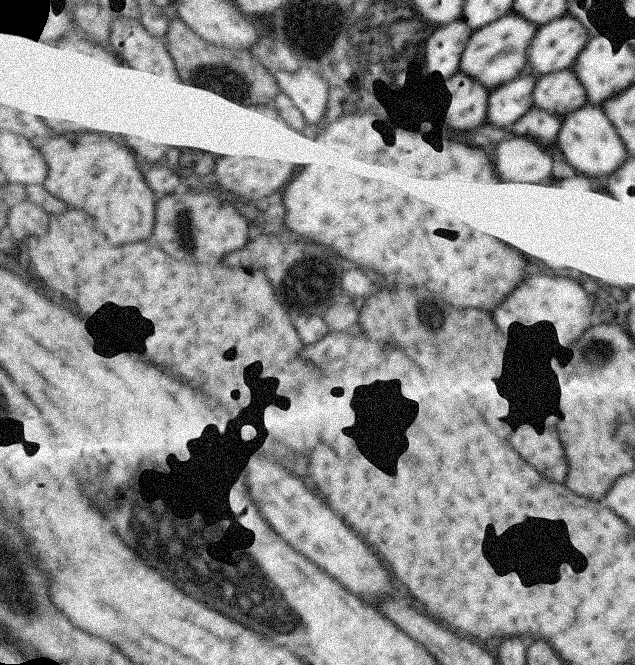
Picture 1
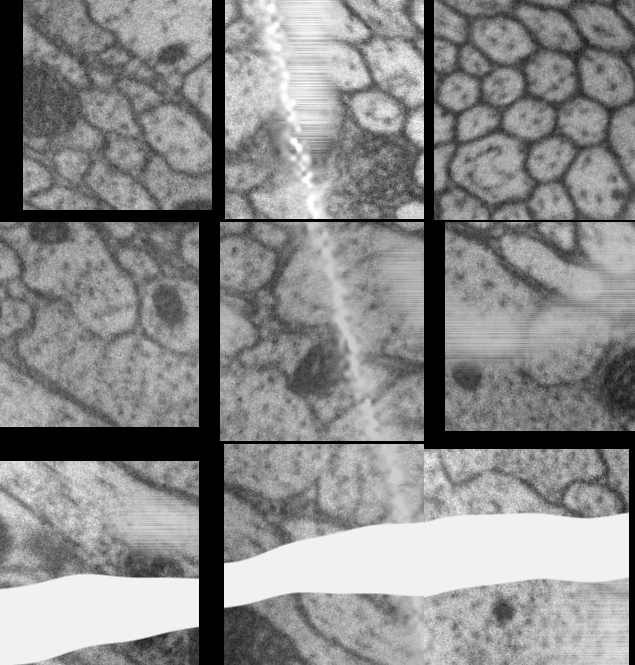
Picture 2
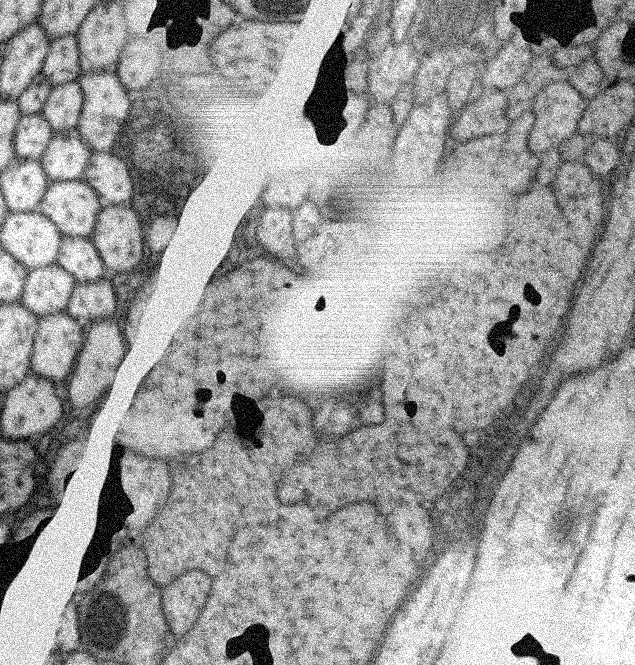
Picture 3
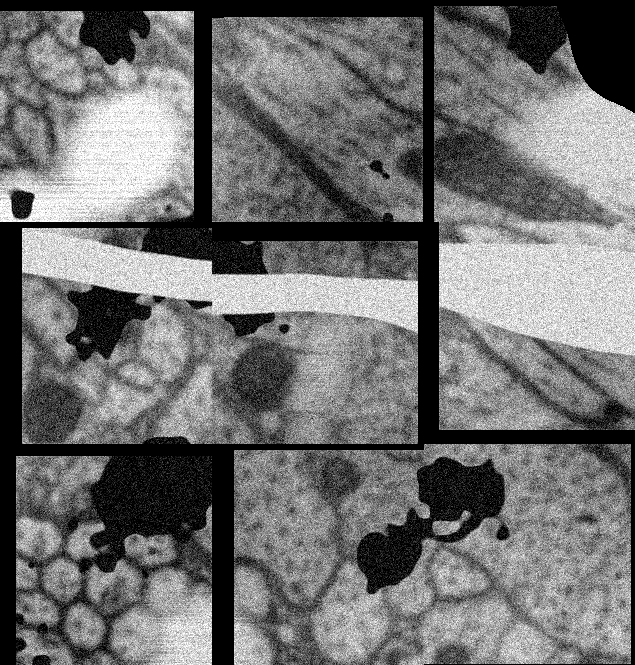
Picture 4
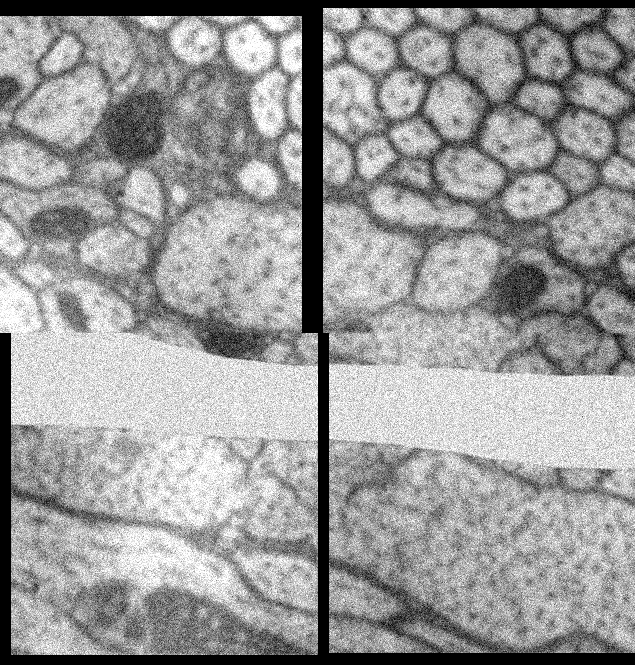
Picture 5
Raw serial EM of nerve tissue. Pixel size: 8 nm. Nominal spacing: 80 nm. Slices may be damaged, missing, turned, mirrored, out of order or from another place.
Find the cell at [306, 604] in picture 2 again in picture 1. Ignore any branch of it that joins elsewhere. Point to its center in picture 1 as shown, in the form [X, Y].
[301, 519]

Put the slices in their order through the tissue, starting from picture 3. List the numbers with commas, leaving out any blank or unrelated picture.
3, 4, 1, 5, 2

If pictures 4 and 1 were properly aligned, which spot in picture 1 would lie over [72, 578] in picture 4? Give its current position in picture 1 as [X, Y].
[483, 9]

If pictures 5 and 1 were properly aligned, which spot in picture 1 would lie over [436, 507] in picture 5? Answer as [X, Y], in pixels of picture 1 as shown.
[438, 468]

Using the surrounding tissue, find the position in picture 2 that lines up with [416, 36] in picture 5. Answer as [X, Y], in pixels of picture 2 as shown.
[567, 98]

